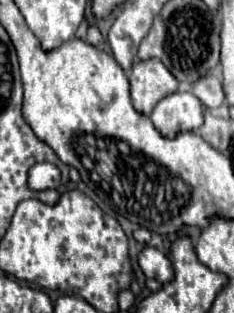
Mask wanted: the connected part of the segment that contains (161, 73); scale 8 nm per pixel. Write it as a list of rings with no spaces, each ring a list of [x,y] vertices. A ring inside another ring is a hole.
[[[156,57],[146,59],[146,61],[138,61],[132,67],[129,82],[134,107],[138,111],[144,111],[146,115],[150,115],[152,107],[164,95],[170,95],[172,91],[178,89],[178,79]]]

